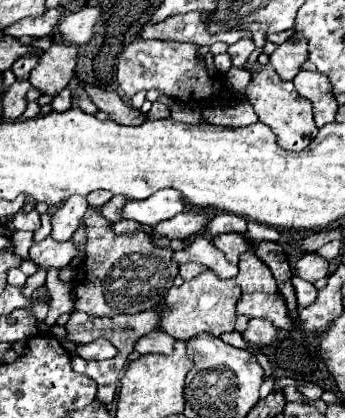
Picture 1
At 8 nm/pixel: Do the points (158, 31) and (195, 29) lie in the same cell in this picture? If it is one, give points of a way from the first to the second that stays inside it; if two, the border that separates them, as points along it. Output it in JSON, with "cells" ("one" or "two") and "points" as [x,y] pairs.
{"cells":"one","points":[[170,33]]}

